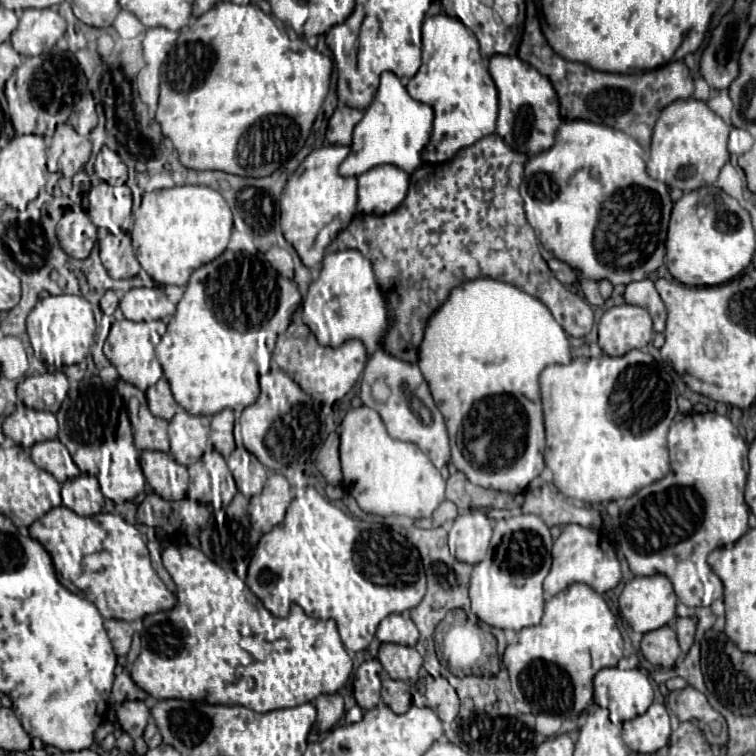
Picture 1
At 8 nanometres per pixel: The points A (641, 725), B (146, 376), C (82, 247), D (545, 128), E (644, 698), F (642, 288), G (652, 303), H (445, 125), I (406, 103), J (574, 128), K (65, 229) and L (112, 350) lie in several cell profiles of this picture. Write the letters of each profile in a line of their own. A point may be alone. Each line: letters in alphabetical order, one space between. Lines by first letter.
A
B L
C K
D
E
F G
H
I
J

